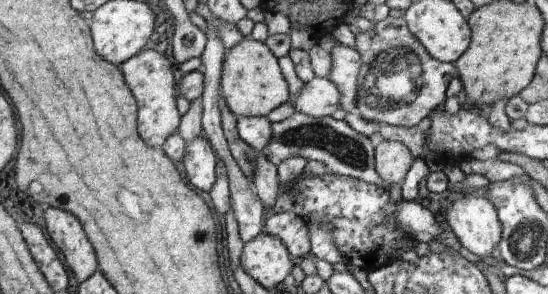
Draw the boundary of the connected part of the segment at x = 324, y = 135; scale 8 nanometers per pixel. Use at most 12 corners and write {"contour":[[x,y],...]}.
{"contour":[[295,112],[262,149],[388,188],[375,147],[346,120]]}

